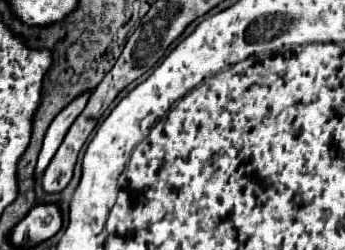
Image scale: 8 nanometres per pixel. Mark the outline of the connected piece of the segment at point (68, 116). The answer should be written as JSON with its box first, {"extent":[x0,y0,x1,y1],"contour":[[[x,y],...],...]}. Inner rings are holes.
{"extent":[35,92,91,176],"contour":[[[85,92],[85,96],[79,96],[77,100],[73,100],[73,104],[69,104],[69,108],[63,108],[63,110],[55,116],[55,120],[51,122],[51,126],[49,126],[49,130],[47,130],[47,134],[45,134],[45,140],[43,140],[43,148],[41,148],[41,152],[39,152],[37,170],[35,170],[37,176],[41,176],[41,174],[45,172],[47,164],[49,164],[51,158],[55,156],[59,144],[63,142],[63,138],[65,138],[69,126],[75,122],[75,118],[77,118],[77,116],[81,114],[81,110],[85,108],[89,96],[91,96],[91,92]]]}

